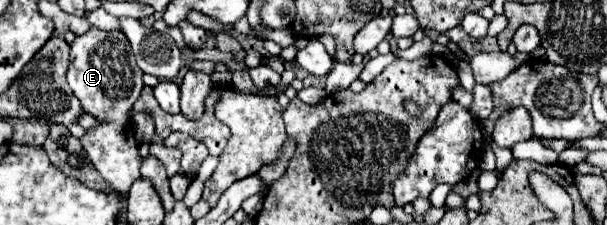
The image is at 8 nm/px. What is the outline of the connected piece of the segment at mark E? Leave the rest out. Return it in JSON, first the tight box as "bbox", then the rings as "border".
{"bbox":[67,26,143,194],"border":[[[95,26],[89,32],[75,36],[71,44],[71,64],[67,70],[67,82],[73,94],[79,98],[83,110],[99,120],[103,126],[87,130],[81,138],[91,162],[101,176],[121,194],[127,194],[131,184],[139,178],[141,156],[135,142],[135,132],[129,118],[129,108],[137,102],[143,88],[143,72],[133,60],[129,40],[119,30],[99,30]]]}

